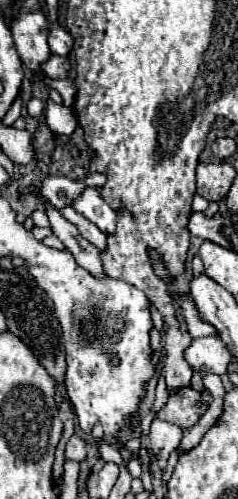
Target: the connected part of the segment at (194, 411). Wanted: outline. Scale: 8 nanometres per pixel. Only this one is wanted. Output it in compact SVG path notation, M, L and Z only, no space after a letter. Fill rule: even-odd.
M183 387L177 389L175 393L169 393L167 403L163 405L163 409L155 413L155 417L163 421L171 421L179 425L183 431L187 431L205 415L211 401L213 397L207 389L197 391L193 387Z

